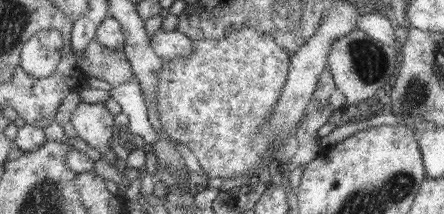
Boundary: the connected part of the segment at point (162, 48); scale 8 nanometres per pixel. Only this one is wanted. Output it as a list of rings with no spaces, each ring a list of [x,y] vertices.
[[[162,28],[152,36],[151,42],[155,54],[164,61],[188,57],[195,47],[195,41],[182,32],[168,31]]]

